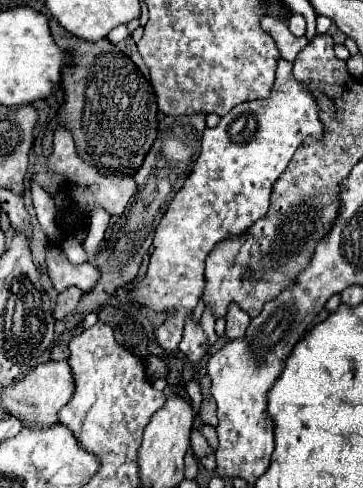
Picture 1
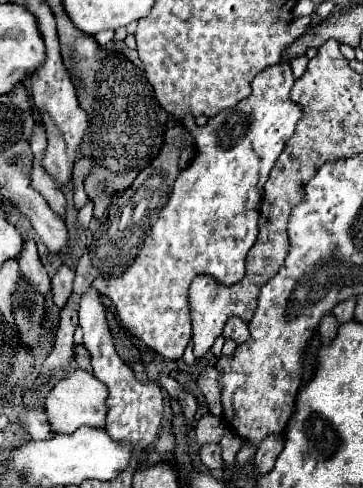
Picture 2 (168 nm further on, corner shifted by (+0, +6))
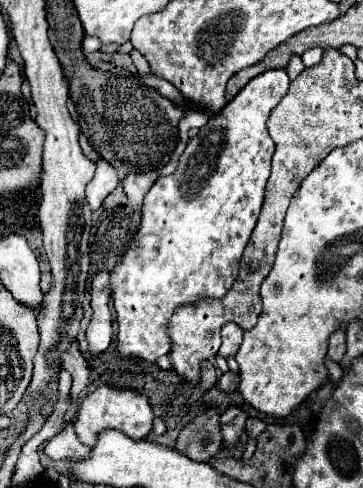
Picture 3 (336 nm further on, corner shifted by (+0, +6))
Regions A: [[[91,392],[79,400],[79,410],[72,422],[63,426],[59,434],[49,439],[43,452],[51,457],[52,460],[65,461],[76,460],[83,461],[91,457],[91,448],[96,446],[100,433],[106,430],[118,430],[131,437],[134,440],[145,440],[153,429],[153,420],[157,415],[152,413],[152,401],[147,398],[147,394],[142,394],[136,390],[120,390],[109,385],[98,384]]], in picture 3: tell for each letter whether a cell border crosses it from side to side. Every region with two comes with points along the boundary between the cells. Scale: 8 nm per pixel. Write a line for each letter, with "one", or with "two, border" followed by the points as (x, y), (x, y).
A: two, border (72, 421), (75, 434), (82, 442), (91, 447)

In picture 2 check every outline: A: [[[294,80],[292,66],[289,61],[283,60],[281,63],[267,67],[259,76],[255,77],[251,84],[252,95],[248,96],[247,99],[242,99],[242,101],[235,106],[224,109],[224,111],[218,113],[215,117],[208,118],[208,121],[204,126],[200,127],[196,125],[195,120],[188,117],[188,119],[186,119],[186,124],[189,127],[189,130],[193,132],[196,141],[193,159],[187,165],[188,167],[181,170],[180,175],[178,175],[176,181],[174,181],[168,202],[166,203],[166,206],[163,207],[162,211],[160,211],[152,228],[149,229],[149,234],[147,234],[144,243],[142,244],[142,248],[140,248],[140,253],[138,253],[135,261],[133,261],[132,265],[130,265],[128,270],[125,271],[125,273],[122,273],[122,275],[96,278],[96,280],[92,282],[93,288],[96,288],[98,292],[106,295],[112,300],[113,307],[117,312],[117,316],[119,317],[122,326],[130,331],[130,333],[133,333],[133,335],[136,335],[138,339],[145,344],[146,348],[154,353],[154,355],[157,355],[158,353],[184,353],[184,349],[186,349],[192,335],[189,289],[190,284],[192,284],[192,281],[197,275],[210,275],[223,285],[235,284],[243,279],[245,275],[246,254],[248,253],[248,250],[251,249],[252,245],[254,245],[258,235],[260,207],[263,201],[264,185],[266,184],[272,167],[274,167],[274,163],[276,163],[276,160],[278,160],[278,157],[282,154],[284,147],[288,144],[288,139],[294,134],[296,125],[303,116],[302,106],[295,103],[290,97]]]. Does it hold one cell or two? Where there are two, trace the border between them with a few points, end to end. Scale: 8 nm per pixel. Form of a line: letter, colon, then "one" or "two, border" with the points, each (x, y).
A: one

